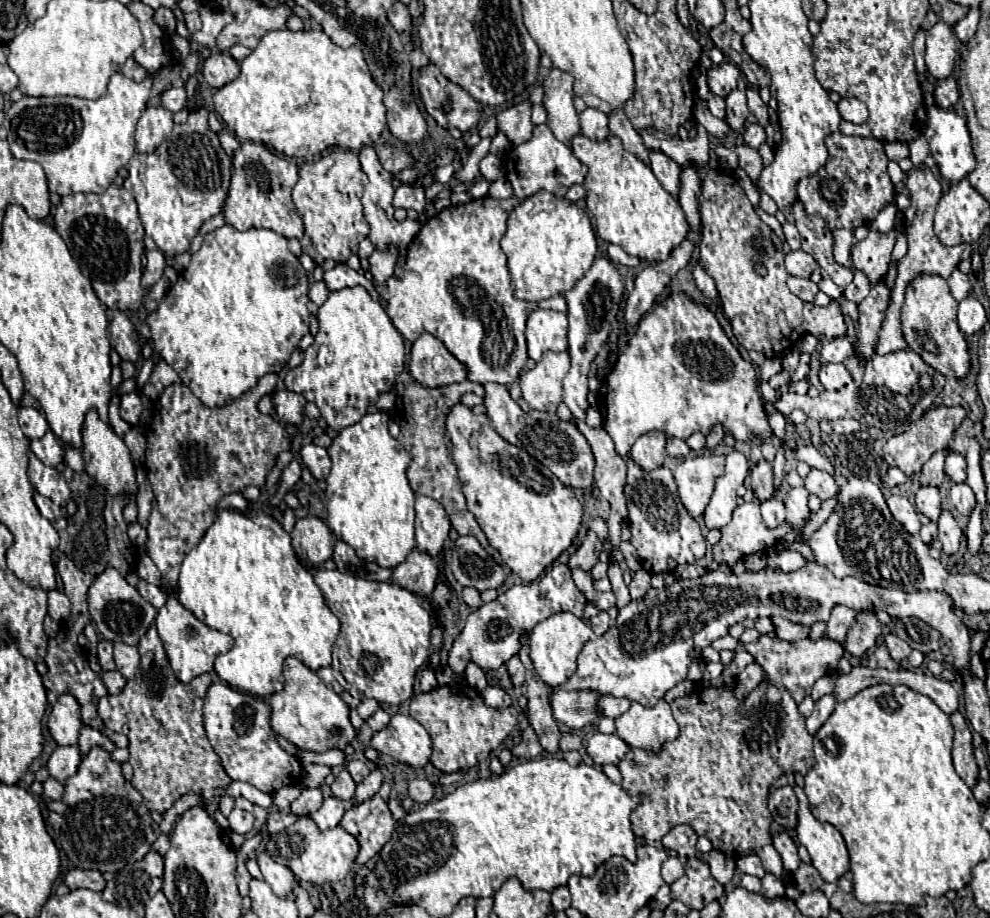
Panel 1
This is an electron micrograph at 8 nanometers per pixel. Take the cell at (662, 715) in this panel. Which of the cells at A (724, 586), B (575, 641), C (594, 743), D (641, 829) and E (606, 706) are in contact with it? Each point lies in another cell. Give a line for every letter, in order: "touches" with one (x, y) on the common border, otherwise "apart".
A: touches (646, 705)
B: apart
C: touches (623, 739)
D: touches (667, 740)
E: touches (623, 713)

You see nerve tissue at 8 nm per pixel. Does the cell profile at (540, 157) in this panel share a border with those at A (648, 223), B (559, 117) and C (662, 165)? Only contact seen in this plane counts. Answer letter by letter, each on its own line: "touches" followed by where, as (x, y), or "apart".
A: touches (581, 163)
B: touches (555, 135)
C: apart

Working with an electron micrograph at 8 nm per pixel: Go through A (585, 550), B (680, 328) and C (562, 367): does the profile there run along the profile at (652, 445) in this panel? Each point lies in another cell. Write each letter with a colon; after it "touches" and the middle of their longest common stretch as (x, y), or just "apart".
A: apart
B: touches (646, 433)
C: apart

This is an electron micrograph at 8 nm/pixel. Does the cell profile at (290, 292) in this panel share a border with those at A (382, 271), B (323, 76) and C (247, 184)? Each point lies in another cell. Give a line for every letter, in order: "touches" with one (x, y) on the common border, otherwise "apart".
A: apart
B: apart
C: touches (257, 227)

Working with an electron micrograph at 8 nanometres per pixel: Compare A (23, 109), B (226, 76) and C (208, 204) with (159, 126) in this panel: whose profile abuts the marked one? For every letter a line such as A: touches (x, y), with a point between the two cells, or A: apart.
A: touches (136, 125)
B: apart
C: touches (159, 144)

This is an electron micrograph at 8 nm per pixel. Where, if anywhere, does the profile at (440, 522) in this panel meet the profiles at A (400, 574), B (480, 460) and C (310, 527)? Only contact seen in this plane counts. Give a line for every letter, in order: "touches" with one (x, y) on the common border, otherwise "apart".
A: touches (426, 551)
B: apart
C: apart

